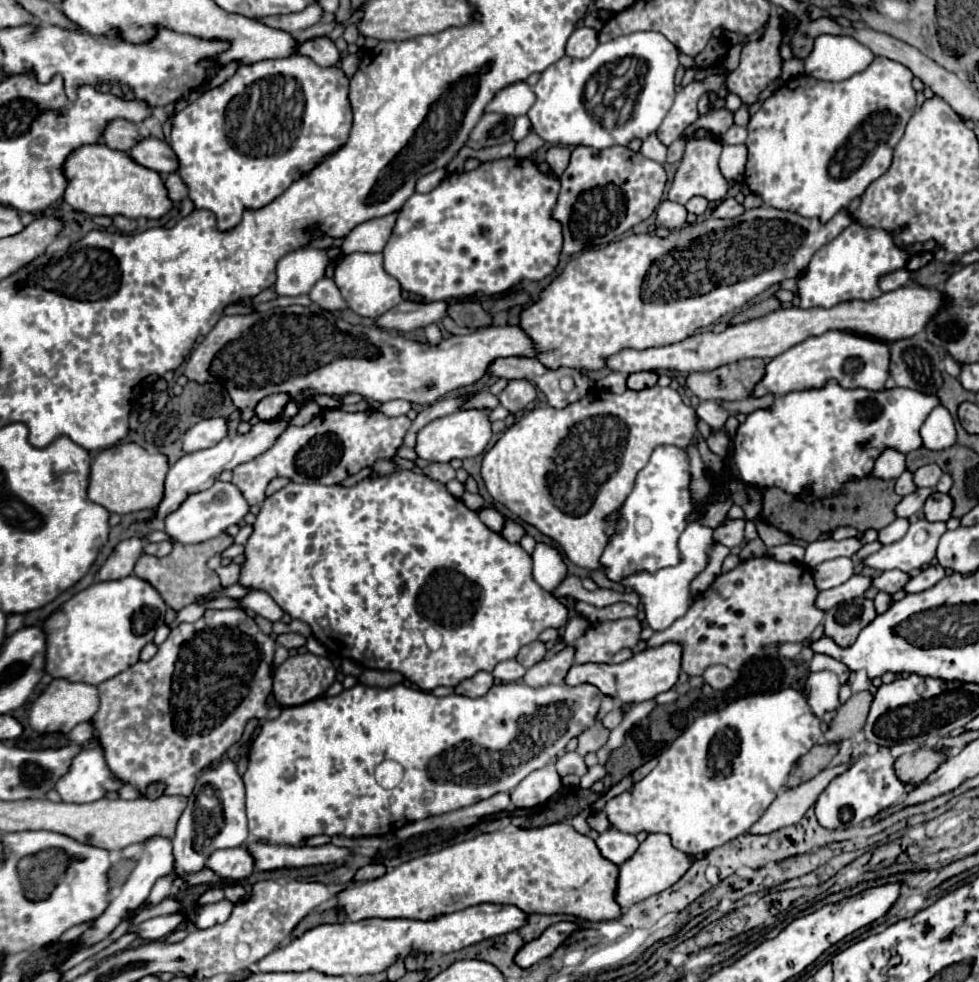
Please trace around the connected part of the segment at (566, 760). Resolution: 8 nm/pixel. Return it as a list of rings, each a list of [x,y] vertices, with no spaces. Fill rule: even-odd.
[[[567,751],[563,753],[561,757],[555,759],[555,769],[559,773],[559,777],[565,777],[565,775],[585,775],[587,773],[587,767],[583,763],[583,757],[577,755],[575,751]]]

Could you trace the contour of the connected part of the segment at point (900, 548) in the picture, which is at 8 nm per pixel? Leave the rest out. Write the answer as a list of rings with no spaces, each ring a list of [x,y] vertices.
[[[919,519],[909,527],[903,539],[885,545],[881,551],[861,559],[861,563],[877,571],[899,569],[909,573],[911,569],[919,569],[923,563],[931,563],[935,559],[939,537],[945,531],[945,523],[931,523],[927,519]]]

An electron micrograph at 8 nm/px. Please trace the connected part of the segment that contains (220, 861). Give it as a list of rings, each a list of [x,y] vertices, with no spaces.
[[[245,847],[221,849],[209,855],[205,867],[221,879],[239,881],[253,873],[253,859],[249,859],[249,851],[245,851]]]

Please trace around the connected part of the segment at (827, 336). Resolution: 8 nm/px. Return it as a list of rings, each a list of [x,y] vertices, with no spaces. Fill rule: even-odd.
[[[827,331],[819,337],[807,337],[805,341],[793,345],[785,353],[773,357],[763,379],[753,387],[753,397],[763,397],[767,393],[783,395],[805,387],[823,387],[827,379],[835,379],[845,389],[883,389],[889,379],[891,351],[885,341],[855,335],[847,331]]]

